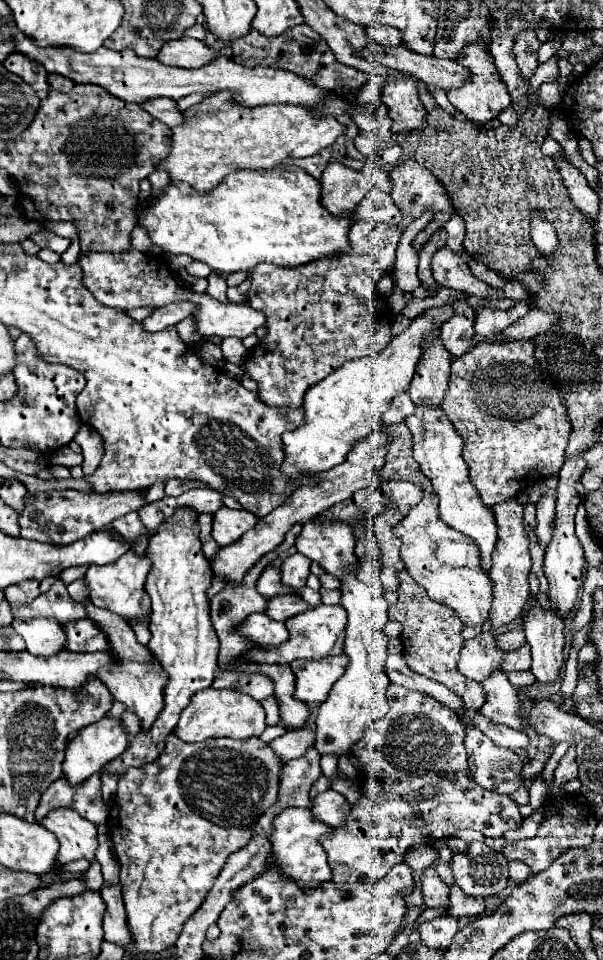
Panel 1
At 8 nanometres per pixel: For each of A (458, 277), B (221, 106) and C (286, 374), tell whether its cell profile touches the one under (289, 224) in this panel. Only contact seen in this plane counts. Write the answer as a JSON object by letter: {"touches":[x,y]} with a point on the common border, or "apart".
{"A":"apart","B":{"touches":[224,177]},"C":{"touches":[312,261]}}

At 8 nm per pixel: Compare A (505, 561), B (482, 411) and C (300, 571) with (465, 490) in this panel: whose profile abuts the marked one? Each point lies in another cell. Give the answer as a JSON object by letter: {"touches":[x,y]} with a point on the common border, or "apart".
{"A":{"touches":[496,539]},"B":{"touches":[464,459]},"C":"apart"}

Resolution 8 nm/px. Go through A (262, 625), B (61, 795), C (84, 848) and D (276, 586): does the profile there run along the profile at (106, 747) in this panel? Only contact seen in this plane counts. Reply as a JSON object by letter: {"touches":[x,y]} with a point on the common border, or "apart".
{"A":"apart","B":{"touches":[80,782]},"C":"apart","D":"apart"}

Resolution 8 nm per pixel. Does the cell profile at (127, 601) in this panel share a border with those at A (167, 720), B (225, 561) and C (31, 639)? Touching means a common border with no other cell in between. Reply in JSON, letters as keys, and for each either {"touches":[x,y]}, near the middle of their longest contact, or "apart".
{"A":{"touches":[145,582]},"B":"apart","C":"apart"}

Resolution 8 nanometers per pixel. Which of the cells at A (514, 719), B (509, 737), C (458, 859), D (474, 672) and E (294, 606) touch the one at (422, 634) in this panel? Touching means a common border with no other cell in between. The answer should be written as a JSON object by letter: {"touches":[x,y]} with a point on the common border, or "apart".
{"A":{"touches":[484,695]},"B":{"touches":[472,709]},"C":"apart","D":{"touches":[460,672]},"E":"apart"}

